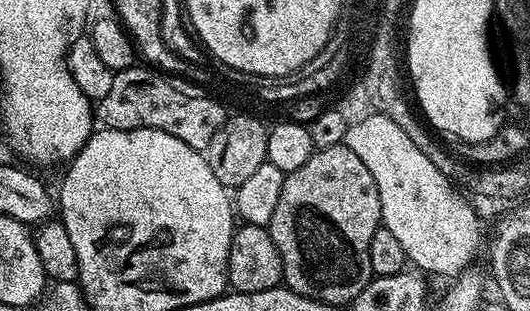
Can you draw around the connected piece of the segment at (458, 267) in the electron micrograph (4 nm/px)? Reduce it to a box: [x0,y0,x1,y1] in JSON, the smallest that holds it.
[344,112,478,275]

